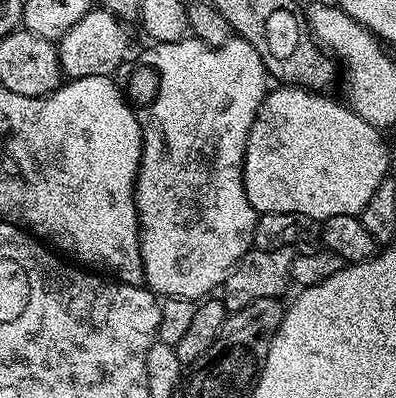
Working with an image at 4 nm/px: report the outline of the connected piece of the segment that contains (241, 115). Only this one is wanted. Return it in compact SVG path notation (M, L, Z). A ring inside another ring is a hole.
M187 37L187 51L193 53L191 59L193 63L189 63L193 65L193 69L187 69L187 101L181 105L179 111L171 111L169 121L139 121L139 128L143 131L143 148L139 172L135 178L135 208L139 214L139 248L146 286L160 297L199 301L222 288L228 273L239 264L239 259L246 251L252 250L255 241L257 212L253 209L253 205L249 205L249 197L245 193L243 158L247 148L247 134L253 125L257 109L262 105L269 90L269 76L257 49L253 49L249 41L238 37L231 38L228 43L220 47L210 47L199 39Z

